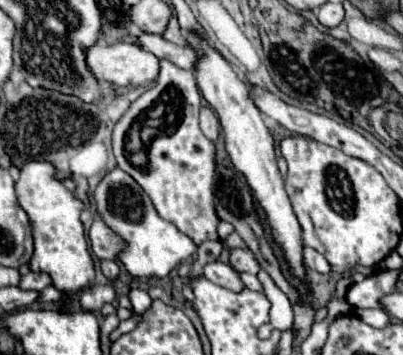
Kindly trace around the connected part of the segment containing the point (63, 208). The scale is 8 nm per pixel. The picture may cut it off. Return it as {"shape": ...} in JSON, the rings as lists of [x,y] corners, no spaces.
{"shape":[[[26,162],[20,168],[20,178],[16,182],[16,196],[20,206],[26,210],[28,218],[34,224],[34,256],[30,268],[38,272],[48,272],[52,284],[66,294],[74,294],[84,286],[94,282],[94,260],[88,250],[84,224],[80,214],[84,202],[70,192],[64,182],[56,176],[52,162]]]}

